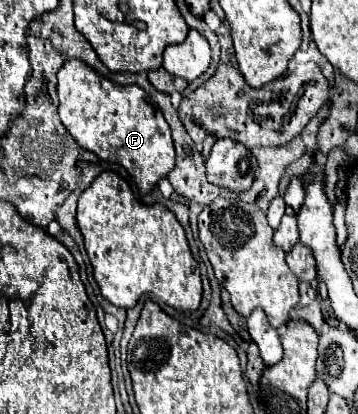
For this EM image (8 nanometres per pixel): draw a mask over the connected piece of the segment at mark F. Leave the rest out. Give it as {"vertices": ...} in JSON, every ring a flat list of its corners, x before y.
{"vertices":[[67,60,57,72,59,116,73,140,101,160,121,164,145,196,175,166,171,130,147,92,139,86,121,86,99,76,81,60]]}

